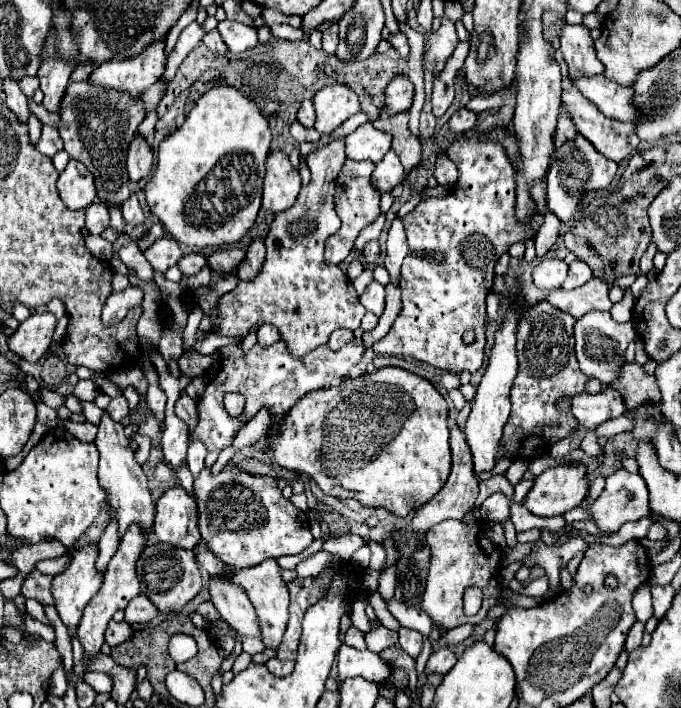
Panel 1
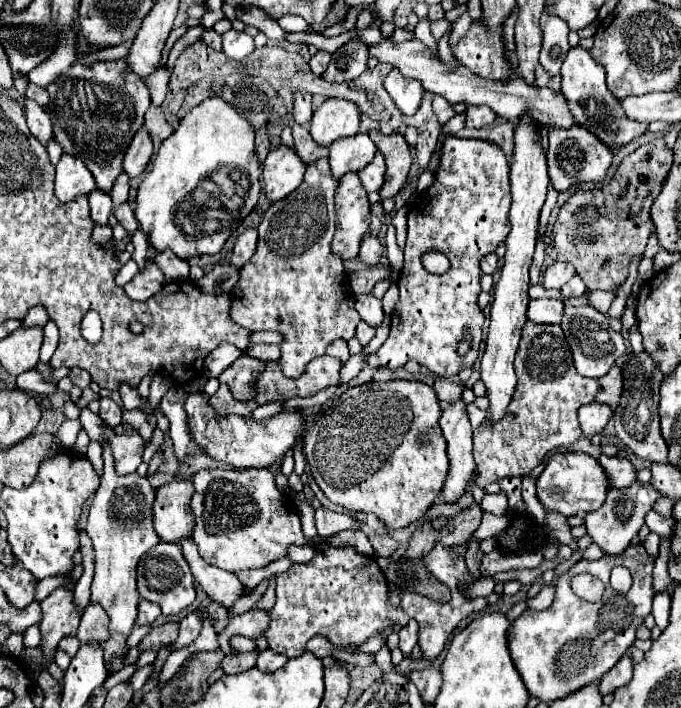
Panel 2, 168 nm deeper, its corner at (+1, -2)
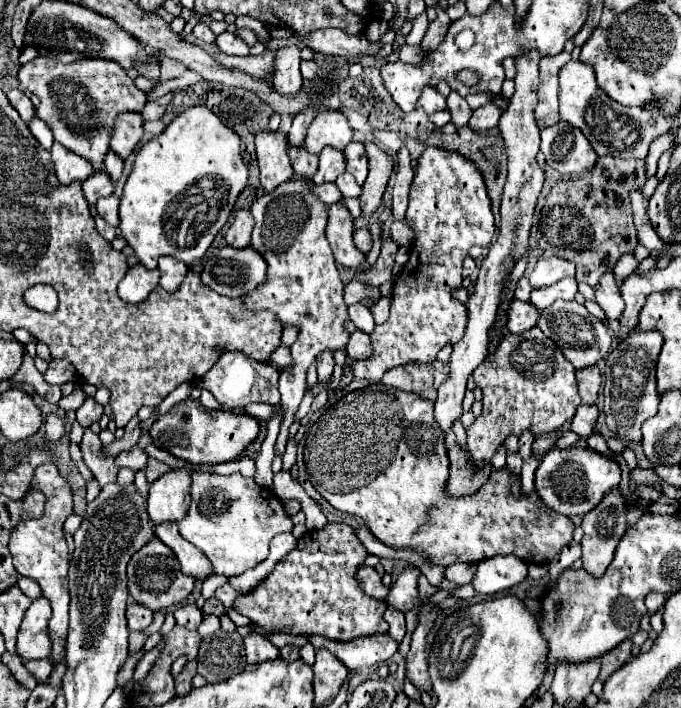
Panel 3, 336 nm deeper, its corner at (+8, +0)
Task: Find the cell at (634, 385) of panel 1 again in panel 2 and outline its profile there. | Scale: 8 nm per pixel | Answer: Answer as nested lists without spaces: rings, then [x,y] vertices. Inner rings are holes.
[[[613,366],[603,378],[599,378],[599,392],[597,392],[597,402],[609,404],[611,408],[619,406],[621,392],[623,392],[623,370],[619,366]]]

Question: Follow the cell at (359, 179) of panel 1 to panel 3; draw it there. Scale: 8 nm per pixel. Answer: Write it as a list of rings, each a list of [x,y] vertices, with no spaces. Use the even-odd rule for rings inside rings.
[[[336,202],[330,206],[328,216],[330,218],[328,218],[328,226],[326,226],[326,238],[332,246],[336,262],[346,268],[352,268],[352,270],[362,268],[366,256],[356,248],[356,244],[352,240],[354,224],[352,224],[348,210],[340,202]]]

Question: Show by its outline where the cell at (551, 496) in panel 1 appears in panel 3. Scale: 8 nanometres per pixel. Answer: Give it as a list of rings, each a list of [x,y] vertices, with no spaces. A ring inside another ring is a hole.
[[[572,446],[572,448],[552,448],[540,462],[536,470],[536,492],[542,502],[564,516],[584,516],[592,508],[600,504],[600,500],[608,494],[610,488],[620,484],[620,466],[616,460],[588,448],[588,446]]]

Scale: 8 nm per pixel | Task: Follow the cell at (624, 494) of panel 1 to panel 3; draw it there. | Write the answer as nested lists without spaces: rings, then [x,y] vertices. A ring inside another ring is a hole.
[[[620,488],[610,490],[602,498],[602,502],[582,518],[582,530],[584,530],[584,538],[580,540],[580,546],[582,546],[582,568],[588,574],[592,574],[596,578],[600,578],[604,574],[604,570],[610,566],[610,562],[614,558],[614,550],[616,550],[620,538],[626,532],[626,524],[628,524],[626,522],[626,506],[624,506]]]

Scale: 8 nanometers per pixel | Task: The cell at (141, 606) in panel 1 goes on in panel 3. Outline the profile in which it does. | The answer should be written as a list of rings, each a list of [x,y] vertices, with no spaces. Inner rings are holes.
[[[130,602],[126,608],[126,620],[128,620],[128,630],[146,630],[152,622],[152,610],[148,610],[142,604]]]

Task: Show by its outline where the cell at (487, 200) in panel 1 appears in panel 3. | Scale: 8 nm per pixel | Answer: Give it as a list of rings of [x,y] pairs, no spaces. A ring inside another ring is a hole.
[[[426,148],[424,154],[418,158],[414,180],[410,186],[410,204],[406,212],[406,222],[412,224],[416,230],[416,242],[410,250],[410,260],[402,268],[402,274],[394,282],[392,290],[392,306],[390,306],[390,318],[376,326],[370,334],[374,354],[368,360],[356,360],[354,362],[354,376],[356,378],[368,378],[374,382],[380,382],[384,372],[390,368],[408,364],[408,362],[420,362],[430,364],[436,360],[436,354],[446,344],[456,344],[466,330],[468,312],[466,306],[452,298],[450,290],[462,286],[462,262],[472,246],[488,248],[492,244],[492,238],[496,234],[494,228],[494,216],[490,210],[490,198],[486,192],[486,184],[478,168],[462,158],[460,154],[452,154],[450,150],[438,150],[438,148]]]

